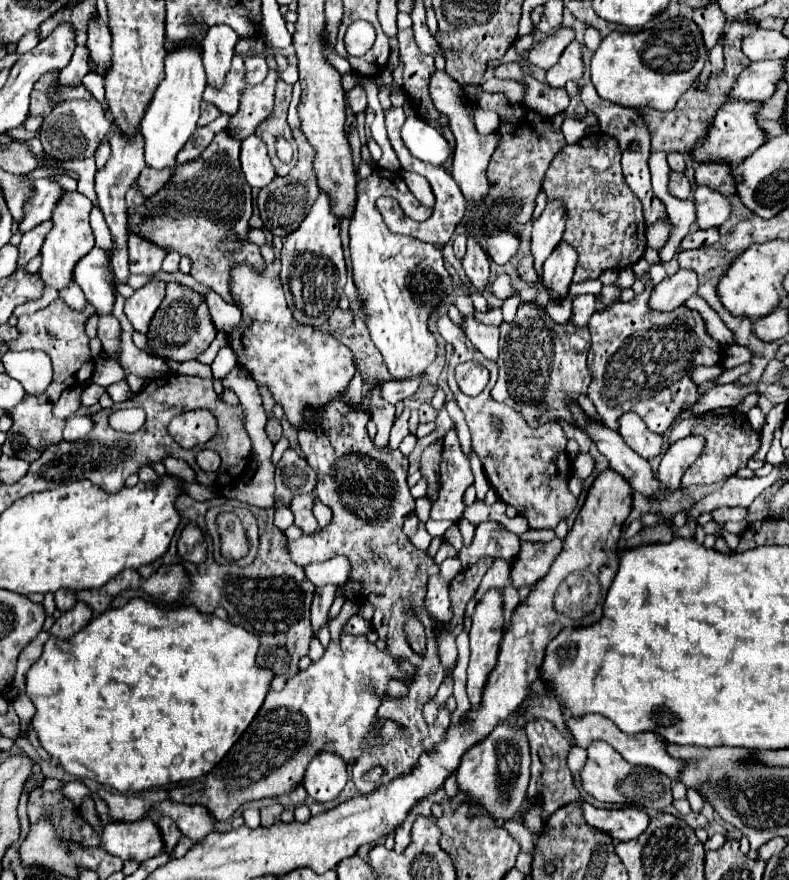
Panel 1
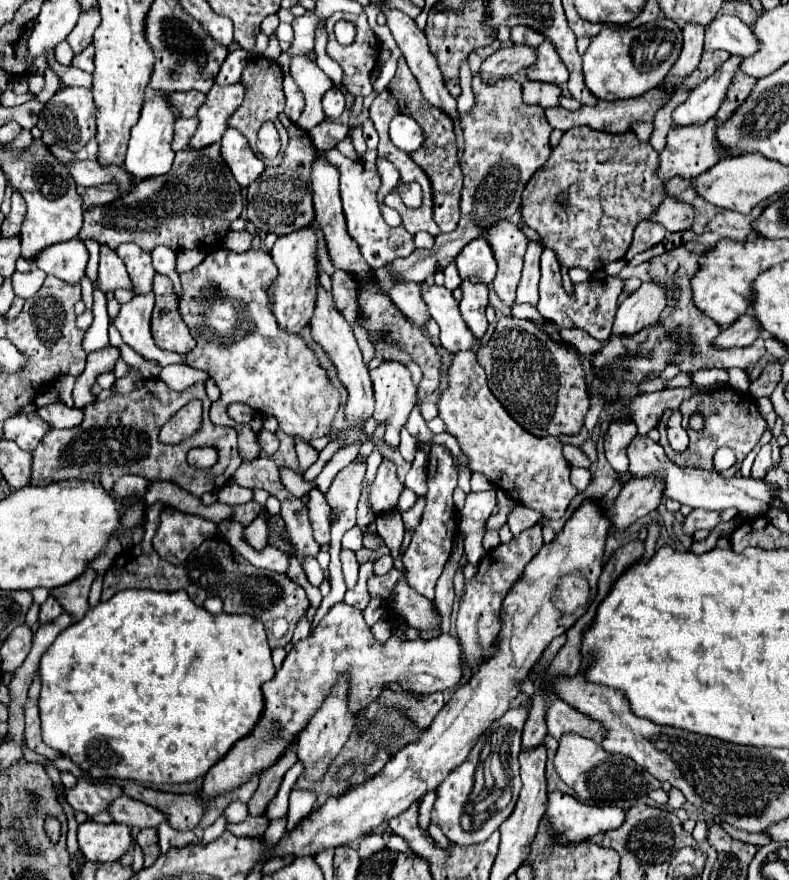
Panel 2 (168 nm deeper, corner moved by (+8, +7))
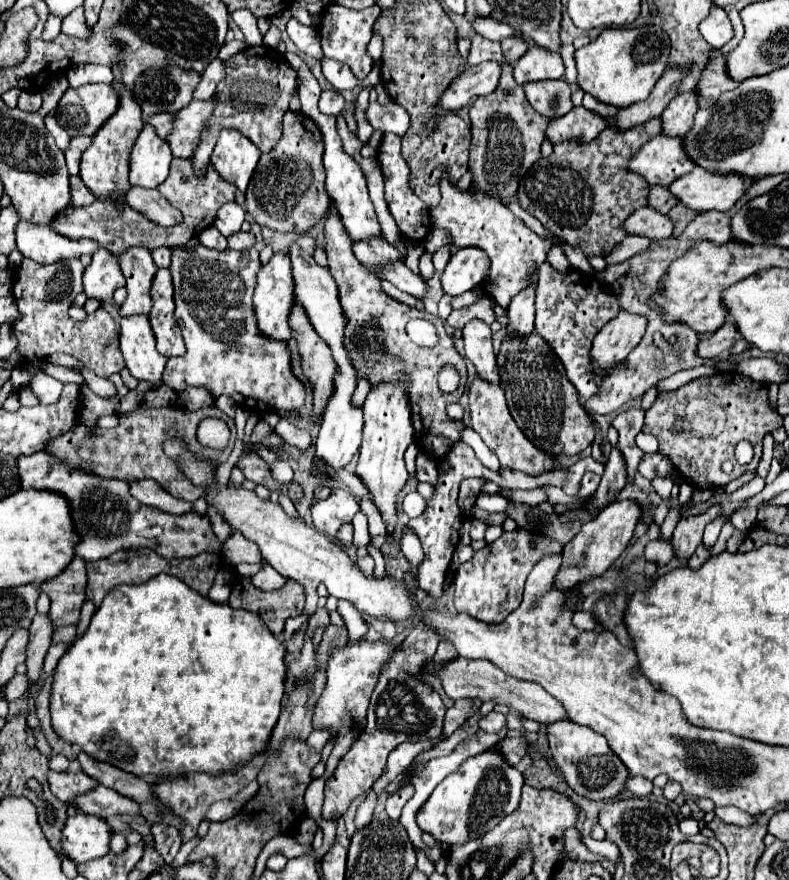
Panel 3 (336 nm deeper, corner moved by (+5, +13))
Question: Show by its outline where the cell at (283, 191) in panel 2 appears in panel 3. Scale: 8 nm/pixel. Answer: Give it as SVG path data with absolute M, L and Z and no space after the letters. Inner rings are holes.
M287 111L283 117L283 137L271 153L263 153L245 191L247 213L261 227L283 233L309 233L327 213L329 195L323 187L323 141L319 127L303 113Z

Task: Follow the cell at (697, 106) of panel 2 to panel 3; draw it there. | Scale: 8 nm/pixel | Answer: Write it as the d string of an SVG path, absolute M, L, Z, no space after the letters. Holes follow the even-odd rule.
M695 89L677 95L661 113L661 123L663 123L663 133L677 137L685 135L691 129L693 117L699 111L699 99L695 99Z

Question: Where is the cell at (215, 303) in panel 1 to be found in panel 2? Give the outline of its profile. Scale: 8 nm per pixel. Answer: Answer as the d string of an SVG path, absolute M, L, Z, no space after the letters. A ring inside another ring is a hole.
M100 247L100 267L98 267L98 285L102 293L110 293L118 287L132 289L128 285L128 273L124 269L124 263L120 257L116 257L116 251L108 247Z

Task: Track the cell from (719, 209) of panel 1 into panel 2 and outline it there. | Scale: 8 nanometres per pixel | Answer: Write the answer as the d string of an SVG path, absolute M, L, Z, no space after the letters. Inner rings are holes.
M664 199L654 213L648 217L652 223L660 223L664 229L676 233L676 231L686 231L690 229L692 223L692 207L690 205L676 205L676 201Z

